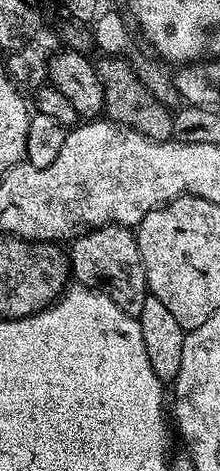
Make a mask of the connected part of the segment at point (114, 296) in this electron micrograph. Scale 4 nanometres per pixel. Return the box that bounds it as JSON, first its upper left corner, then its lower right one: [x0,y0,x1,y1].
[68,223,150,316]

